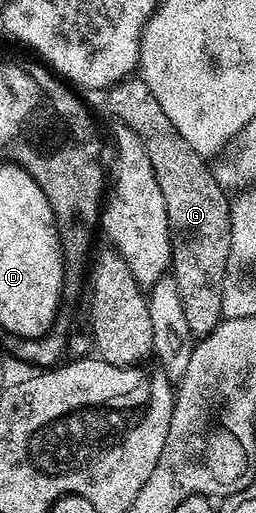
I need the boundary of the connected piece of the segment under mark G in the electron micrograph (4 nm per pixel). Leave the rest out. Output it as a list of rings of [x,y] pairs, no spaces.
[[[127,78],[113,84],[105,93],[106,104],[115,117],[115,121],[127,124],[144,142],[144,150],[148,154],[148,162],[152,162],[152,170],[156,174],[156,182],[160,182],[160,194],[164,194],[164,206],[168,210],[168,230],[170,231],[170,272],[176,282],[176,290],[180,290],[180,306],[184,306],[184,318],[188,321],[188,330],[192,330],[195,338],[201,338],[223,320],[222,291],[226,281],[226,268],[230,265],[230,247],[232,246],[232,226],[230,225],[231,197],[226,197],[220,181],[214,177],[209,168],[207,157],[202,156],[168,122],[168,114],[160,110],[160,102],[156,102],[156,94],[148,90],[148,86],[140,78]]]

